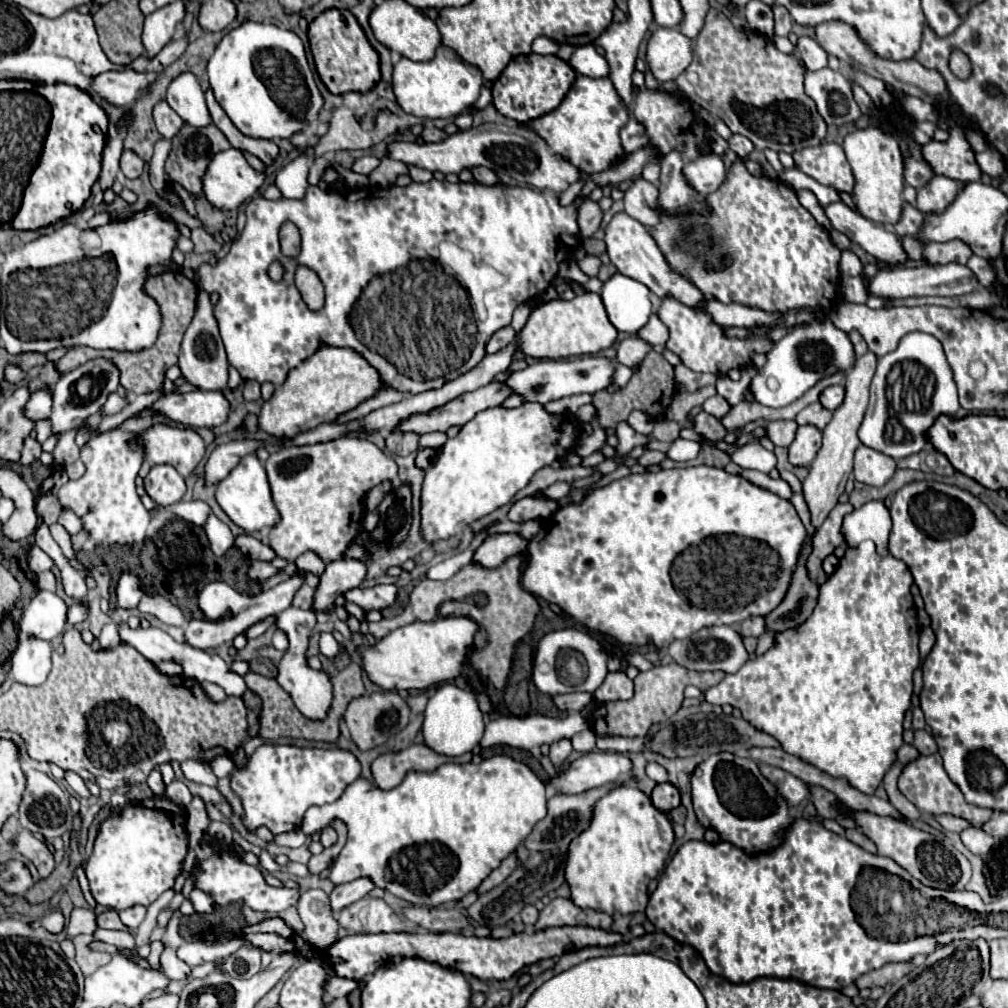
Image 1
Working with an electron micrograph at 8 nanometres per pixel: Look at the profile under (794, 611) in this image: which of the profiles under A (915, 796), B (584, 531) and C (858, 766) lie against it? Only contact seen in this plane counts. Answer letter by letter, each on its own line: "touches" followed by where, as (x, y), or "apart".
A: apart
B: touches (790, 580)
C: touches (794, 626)

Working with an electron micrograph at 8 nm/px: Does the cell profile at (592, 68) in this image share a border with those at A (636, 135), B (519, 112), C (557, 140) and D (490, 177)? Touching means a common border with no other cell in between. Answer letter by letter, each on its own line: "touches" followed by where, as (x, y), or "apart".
A: apart
B: touches (572, 67)
C: touches (592, 77)
D: apart

